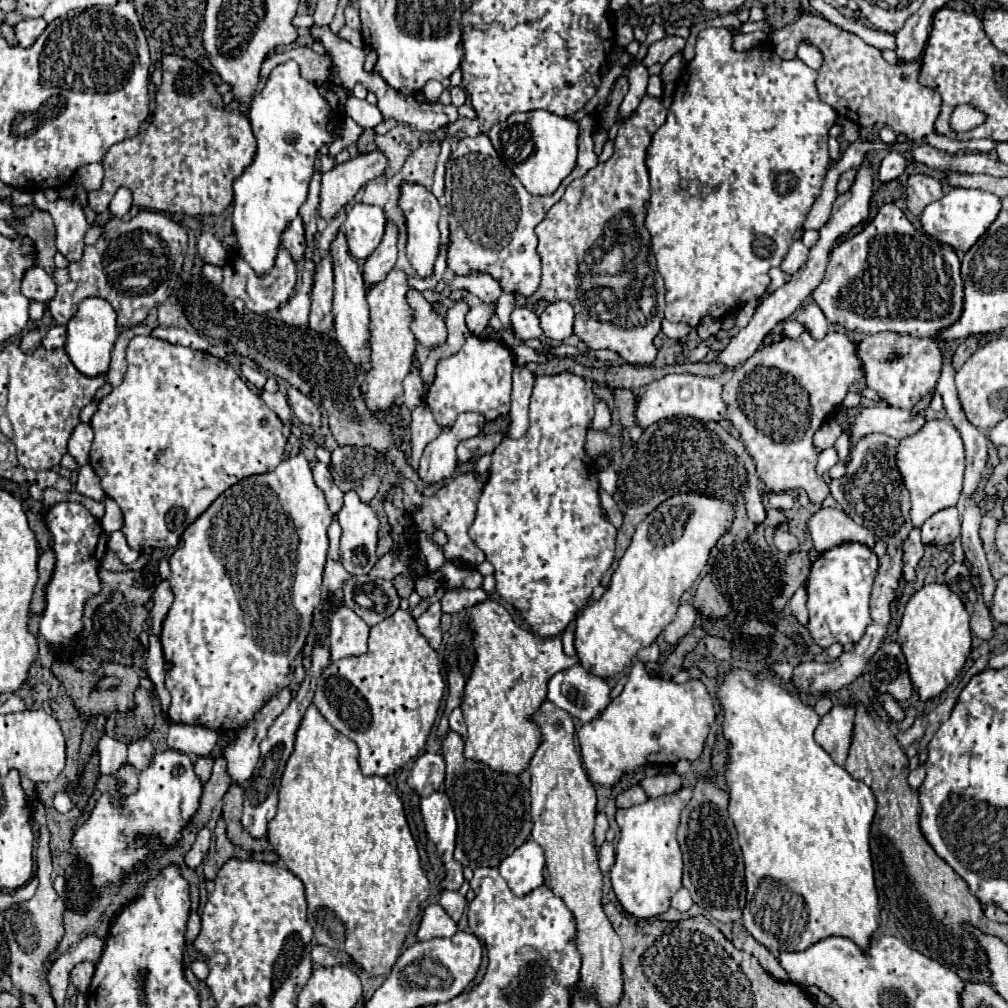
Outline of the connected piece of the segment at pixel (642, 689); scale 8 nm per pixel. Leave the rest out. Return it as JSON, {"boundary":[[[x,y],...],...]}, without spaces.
{"boundary":[[[634,661],[624,691],[578,731],[586,773],[600,787],[616,787],[628,773],[646,763],[676,765],[680,759],[694,761],[702,753],[714,717],[714,703],[702,681],[678,685],[672,679],[650,675],[642,661]]]}

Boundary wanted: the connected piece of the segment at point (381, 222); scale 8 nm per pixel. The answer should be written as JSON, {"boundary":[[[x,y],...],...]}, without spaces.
{"boundary":[[[356,203],[350,209],[344,227],[346,227],[346,237],[352,257],[366,259],[382,241],[386,217],[380,207]]]}

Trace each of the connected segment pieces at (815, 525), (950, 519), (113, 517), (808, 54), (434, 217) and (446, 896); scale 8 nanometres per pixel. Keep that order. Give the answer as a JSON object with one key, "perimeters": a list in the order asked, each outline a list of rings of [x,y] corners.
{"perimeters":[[[[822,507],[808,519],[808,531],[814,541],[814,549],[818,553],[824,553],[832,547],[838,547],[842,543],[864,543],[868,547],[874,547],[872,533],[854,523],[844,511],[834,507]]],[[[956,507],[942,509],[934,513],[922,525],[922,543],[924,545],[950,545],[960,535],[960,513]]],[[[106,497],[106,499],[104,499],[104,507],[106,507],[106,513],[104,513],[104,517],[102,517],[102,529],[104,529],[106,533],[118,531],[118,529],[124,525],[120,507],[118,507],[118,505],[116,505],[116,501],[114,501],[114,499],[110,499],[110,497]]],[[[804,41],[804,43],[800,43],[800,47],[798,47],[798,53],[796,53],[810,69],[818,69],[820,65],[822,65],[822,55],[820,55],[820,51],[818,51],[818,47],[814,45],[814,43],[808,43],[808,41]]],[[[402,183],[398,187],[398,191],[400,191],[398,207],[402,209],[404,219],[406,219],[406,235],[408,235],[406,237],[406,253],[408,253],[408,259],[420,277],[430,277],[436,255],[438,255],[438,245],[440,245],[440,231],[438,231],[440,203],[426,187],[420,187],[418,183]]],[[[442,891],[440,895],[440,905],[446,909],[446,913],[458,921],[462,917],[462,911],[466,907],[466,897],[460,895],[458,891]]]]}

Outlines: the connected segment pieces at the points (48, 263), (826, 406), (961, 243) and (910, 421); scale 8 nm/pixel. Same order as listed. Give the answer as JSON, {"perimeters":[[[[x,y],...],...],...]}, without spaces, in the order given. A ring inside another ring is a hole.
{"perimeters":[[[[36,209],[32,215],[18,219],[14,223],[14,229],[20,235],[28,235],[36,247],[38,247],[38,267],[42,267],[46,273],[52,275],[54,271],[54,253],[56,253],[56,245],[54,245],[54,221],[46,211]]],[[[804,331],[800,337],[784,337],[778,343],[762,345],[750,359],[736,367],[724,385],[724,403],[728,403],[726,419],[740,433],[740,441],[752,455],[758,471],[758,479],[774,493],[786,489],[804,489],[812,503],[822,503],[830,493],[828,483],[816,473],[816,461],[822,449],[814,447],[814,433],[828,419],[828,415],[844,401],[850,387],[864,377],[864,365],[858,357],[854,339],[844,331],[830,331],[824,339],[814,339]]],[[[954,187],[942,199],[926,205],[920,215],[920,221],[922,221],[922,229],[930,237],[934,237],[940,243],[946,243],[954,249],[968,251],[984,235],[984,231],[992,225],[992,221],[998,217],[998,213],[1000,213],[1000,199],[996,195],[982,191],[982,189]]],[[[888,405],[866,407],[852,425],[852,445],[868,433],[884,433],[894,439],[906,439],[920,431],[924,423],[926,415],[912,415],[910,409],[896,409]]]]}

